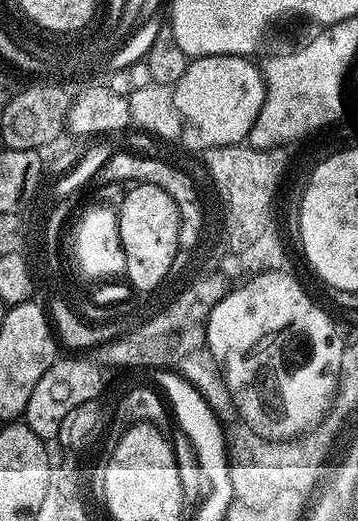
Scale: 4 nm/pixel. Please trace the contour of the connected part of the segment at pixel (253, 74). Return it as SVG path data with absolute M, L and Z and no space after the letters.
M203 55L188 60L186 72L172 85L175 109L181 118L182 144L202 153L217 146L244 144L248 140L251 125L255 125L255 117L259 117L265 100L265 76L262 68L258 64L256 67L253 61L244 55Z

